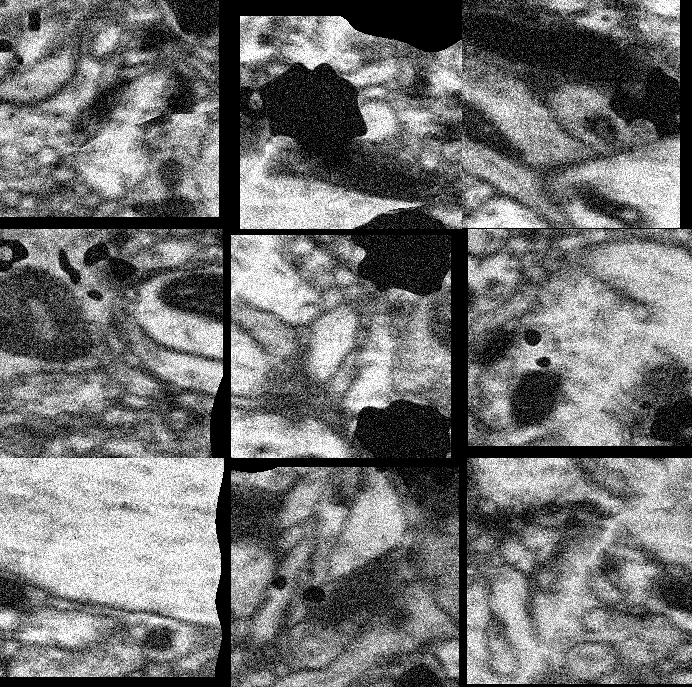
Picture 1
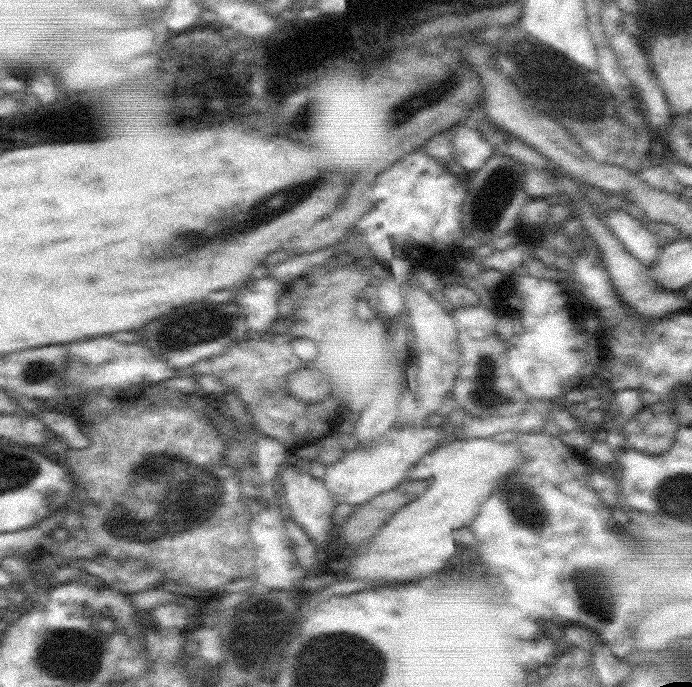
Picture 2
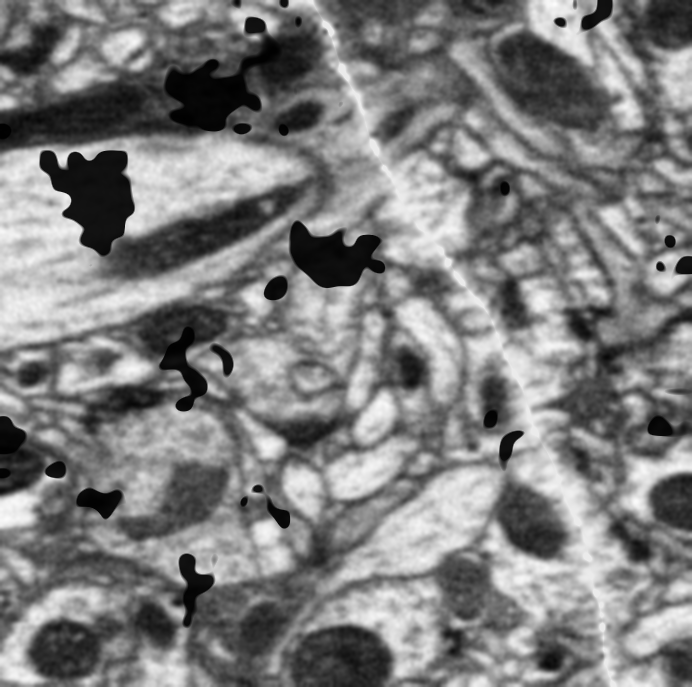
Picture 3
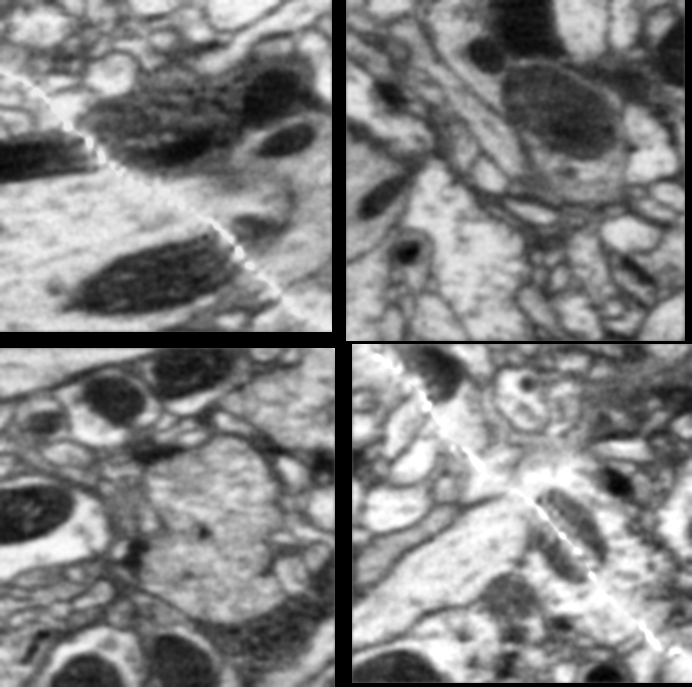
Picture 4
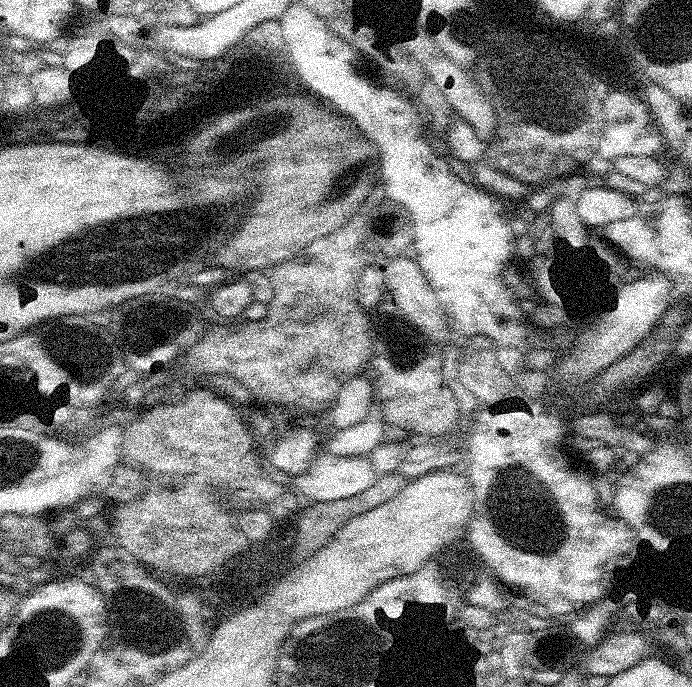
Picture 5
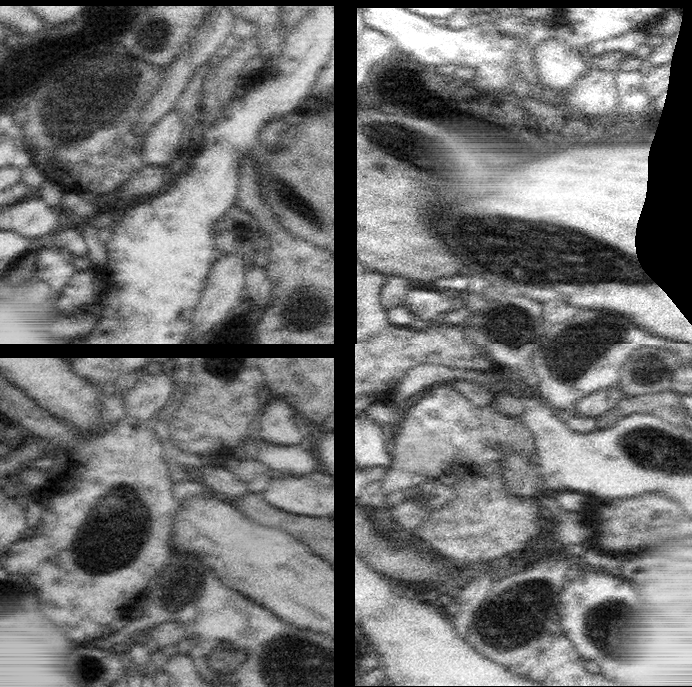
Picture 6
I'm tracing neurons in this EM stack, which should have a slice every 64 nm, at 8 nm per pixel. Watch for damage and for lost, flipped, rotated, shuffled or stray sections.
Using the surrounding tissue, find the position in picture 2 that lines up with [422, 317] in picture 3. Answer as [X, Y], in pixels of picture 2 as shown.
[415, 297]

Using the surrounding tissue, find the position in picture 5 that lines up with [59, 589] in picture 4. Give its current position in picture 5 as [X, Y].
[26, 541]

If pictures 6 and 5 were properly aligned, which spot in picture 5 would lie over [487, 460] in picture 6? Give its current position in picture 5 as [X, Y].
[169, 467]

